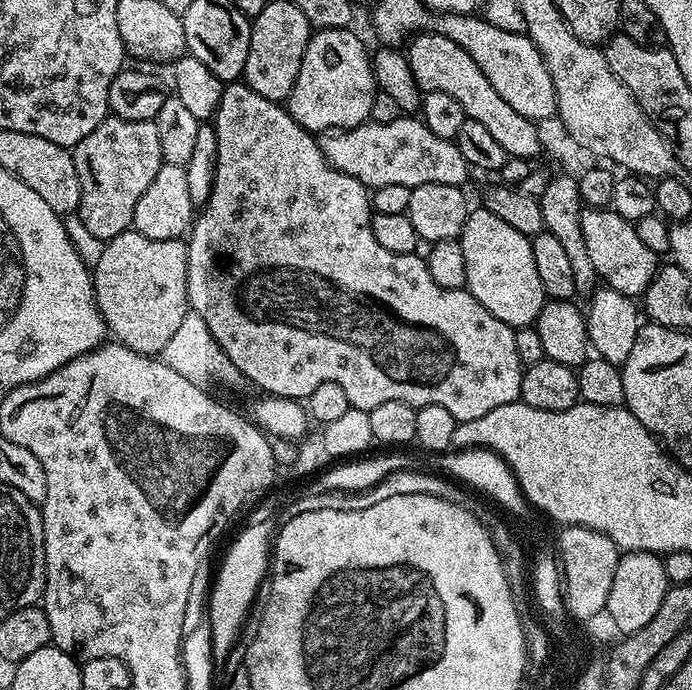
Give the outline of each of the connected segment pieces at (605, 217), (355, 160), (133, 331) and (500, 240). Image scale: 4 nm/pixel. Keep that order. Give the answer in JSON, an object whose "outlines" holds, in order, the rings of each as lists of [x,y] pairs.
{"outlines":[[[[585,207],[580,217],[582,238],[586,238],[586,250],[590,253],[590,262],[594,262],[597,277],[618,294],[643,297],[658,271],[658,256],[638,239],[635,223],[608,208]]],[[[401,114],[394,122],[369,122],[353,128],[333,130],[320,140],[324,157],[339,172],[358,178],[371,190],[382,186],[406,186],[417,188],[430,182],[442,182],[450,186],[467,185],[470,166],[462,158],[455,140],[438,138],[428,129],[423,119]]],[[[129,230],[107,241],[102,258],[91,269],[96,305],[107,331],[125,348],[143,356],[159,354],[190,311],[187,269],[188,246],[183,239],[146,238]]],[[[483,206],[469,211],[458,239],[466,258],[466,287],[471,296],[478,298],[494,318],[506,322],[511,328],[535,325],[546,297],[534,267],[531,239],[518,234],[510,222],[502,222],[498,214]]]]}

